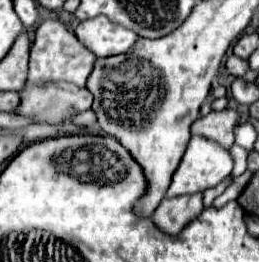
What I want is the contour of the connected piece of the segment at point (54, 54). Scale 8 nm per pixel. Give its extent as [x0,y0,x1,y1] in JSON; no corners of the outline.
[29,18,97,86]

